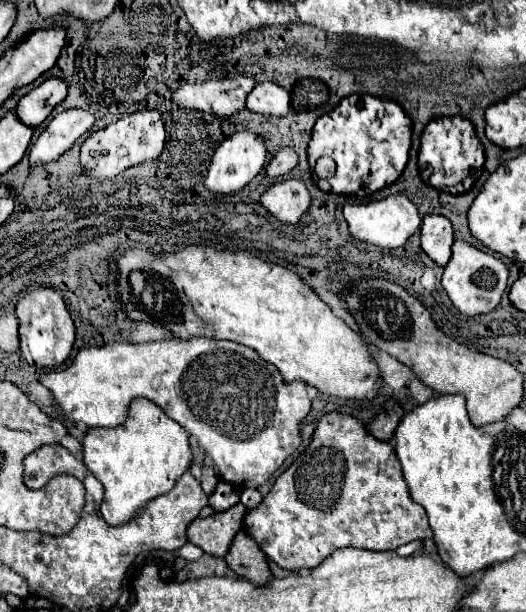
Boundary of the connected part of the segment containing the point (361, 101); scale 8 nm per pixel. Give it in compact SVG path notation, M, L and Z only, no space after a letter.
M352 94L314 124L308 162L312 170L320 156L330 156L336 162L336 174L332 178L322 180L314 174L318 188L336 194L364 196L398 180L408 162L410 144L412 120L398 102L370 94Z

